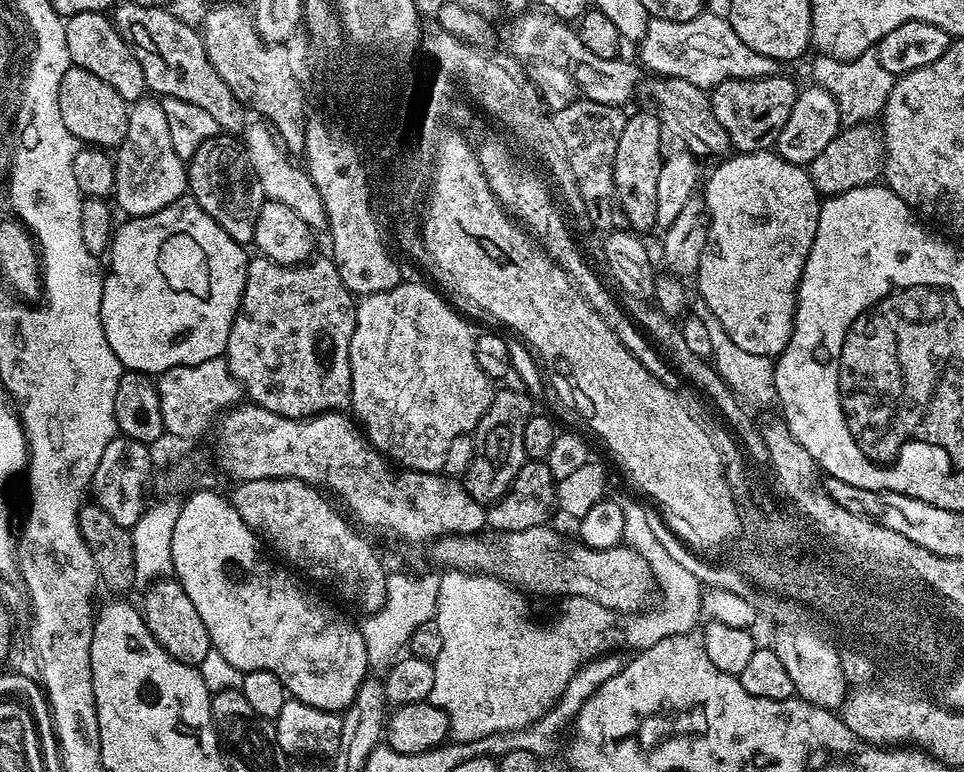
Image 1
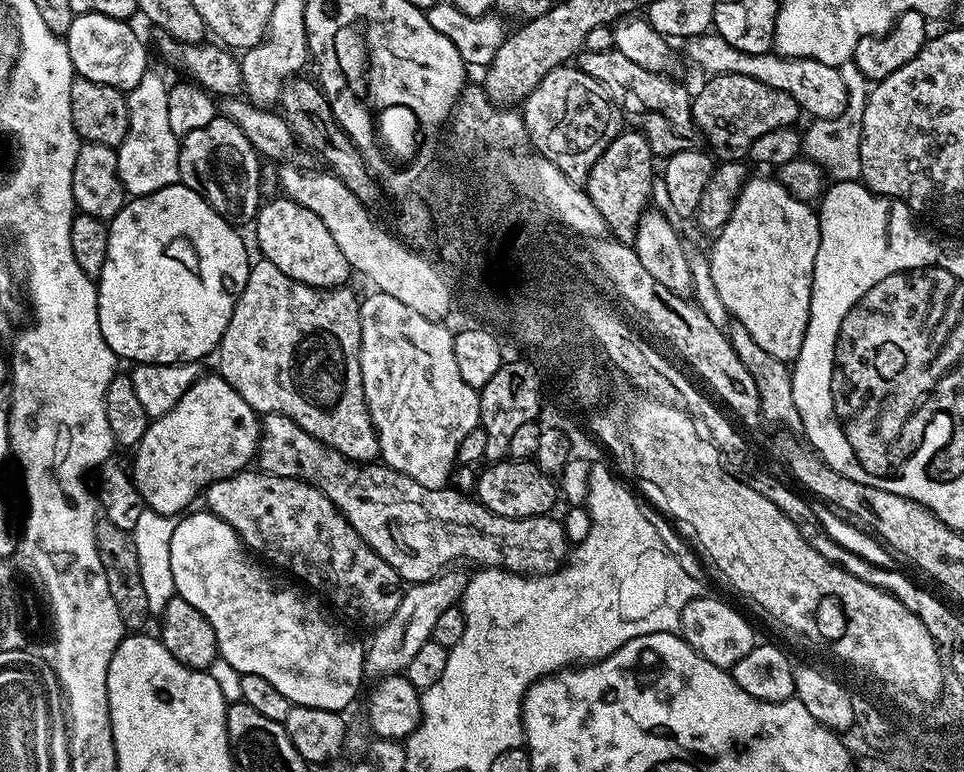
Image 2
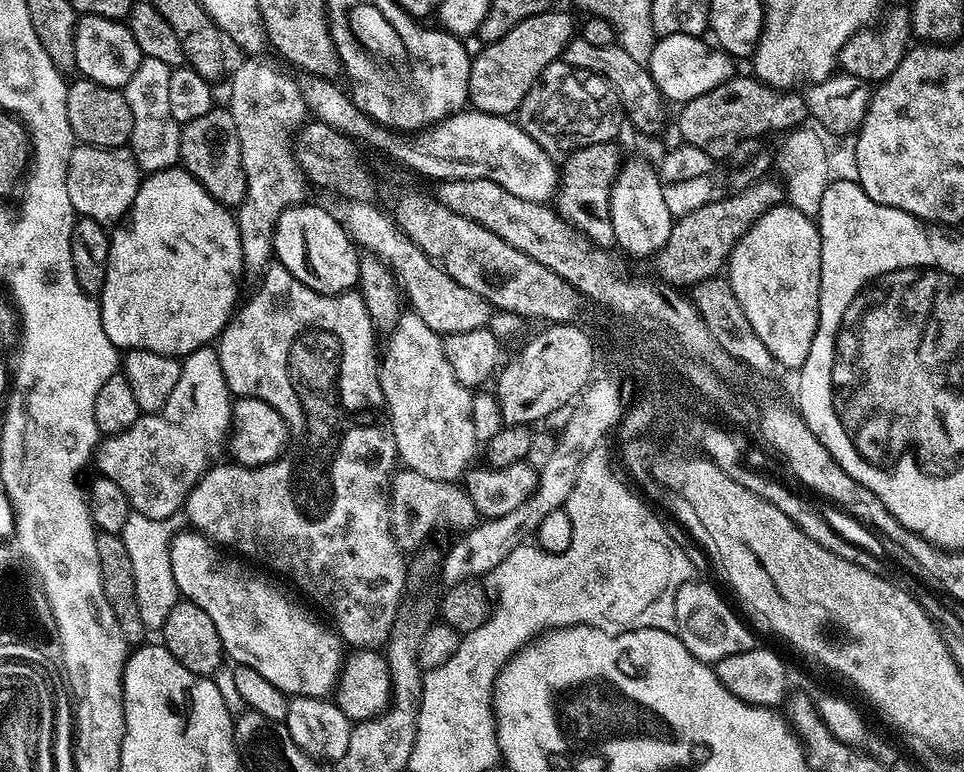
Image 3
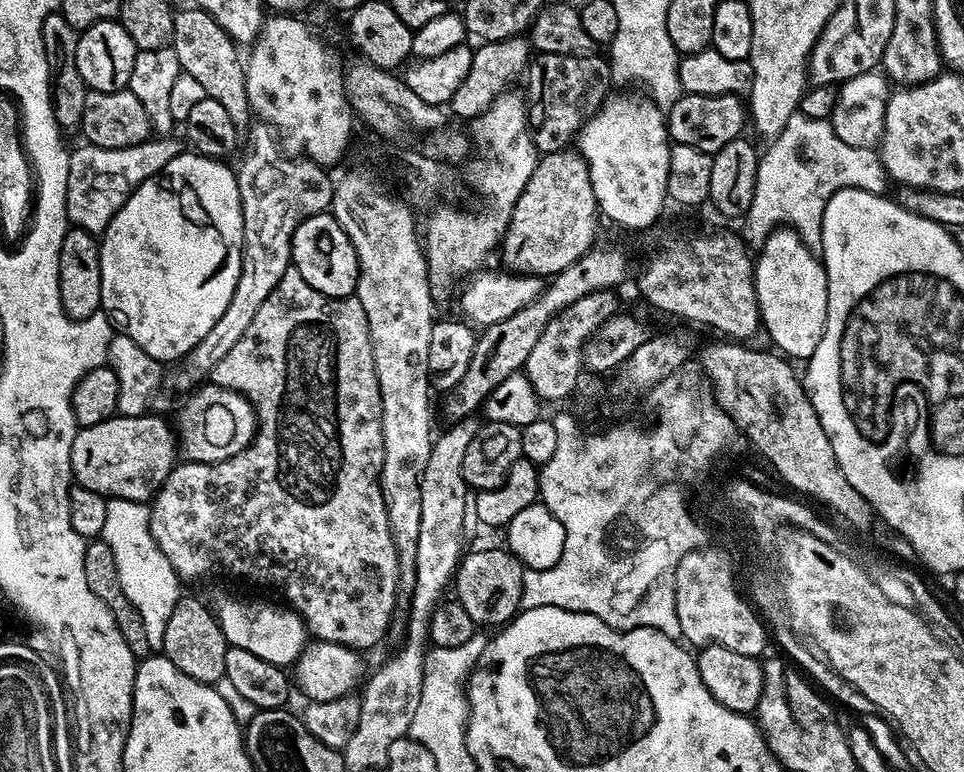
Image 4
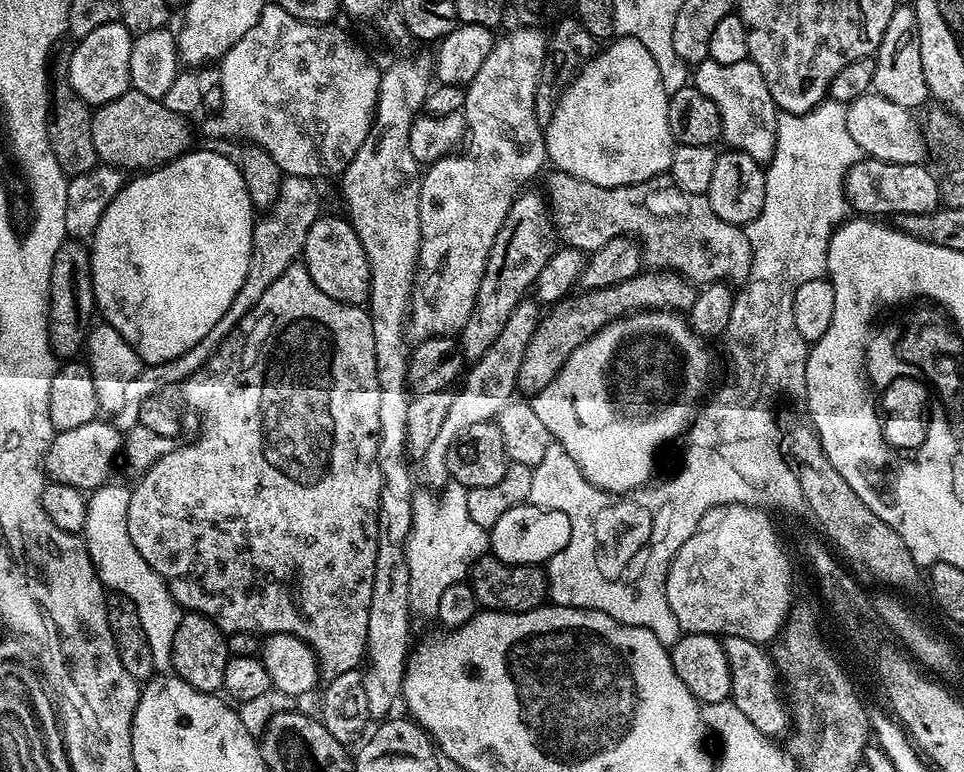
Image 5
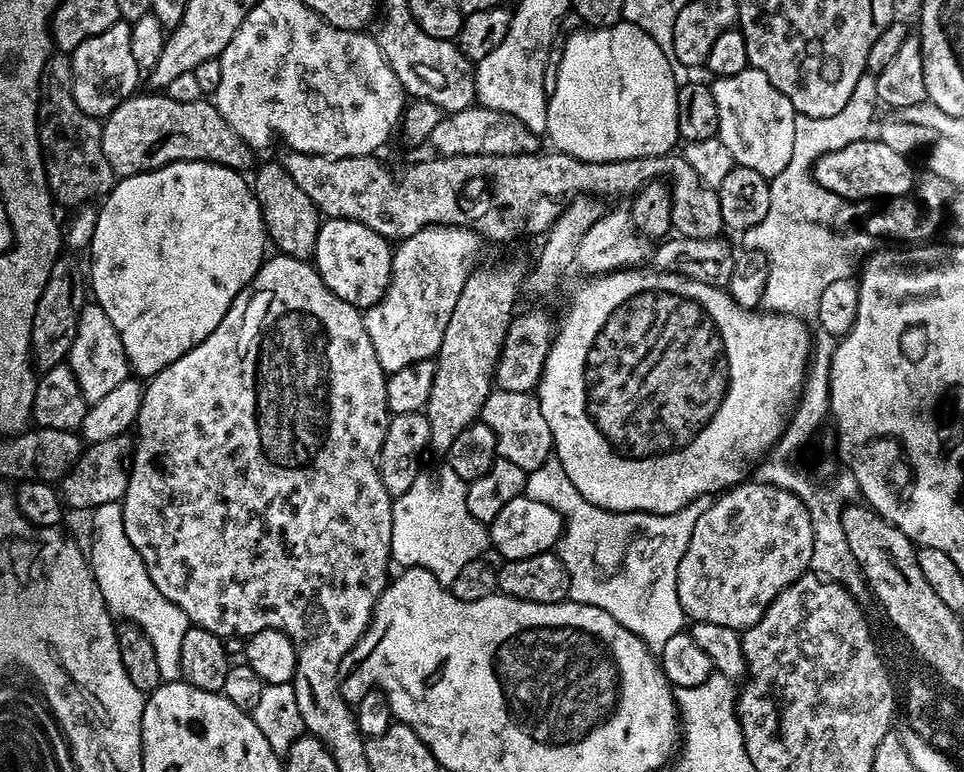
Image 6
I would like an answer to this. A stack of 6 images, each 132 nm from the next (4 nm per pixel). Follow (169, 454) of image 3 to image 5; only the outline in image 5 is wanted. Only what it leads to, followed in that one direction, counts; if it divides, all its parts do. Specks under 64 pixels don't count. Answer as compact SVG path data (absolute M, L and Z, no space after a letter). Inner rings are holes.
M107 419L91 420L78 430L66 430L55 437L46 457L47 475L54 478L55 483L95 490L113 479L112 467L121 459L124 438L119 428L104 420Z

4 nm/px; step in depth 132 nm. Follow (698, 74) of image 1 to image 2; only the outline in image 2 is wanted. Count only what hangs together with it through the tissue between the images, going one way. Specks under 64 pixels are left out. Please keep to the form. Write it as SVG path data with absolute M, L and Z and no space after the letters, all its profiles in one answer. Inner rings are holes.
M709 30L702 36L692 36L683 41L684 56L696 68L708 72L709 77L722 74L742 74L746 78L754 78L754 82L763 82L765 86L774 86L774 90L782 90L798 102L801 113L812 115L816 120L829 120L842 114L848 101L846 84L842 82L839 68L826 66L826 62L818 62L814 58L793 58L777 56L775 51L762 54L746 54L738 50L738 46L730 46L726 38Z

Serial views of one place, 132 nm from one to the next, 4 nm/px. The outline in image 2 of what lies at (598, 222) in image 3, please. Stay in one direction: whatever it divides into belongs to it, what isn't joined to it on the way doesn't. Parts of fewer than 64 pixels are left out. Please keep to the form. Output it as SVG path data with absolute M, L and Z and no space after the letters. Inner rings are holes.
M625 129L612 140L607 150L592 163L586 177L586 191L590 201L601 211L609 233L623 244L632 244L636 238L638 222L650 204L652 195L652 163L654 157L649 137L634 130Z

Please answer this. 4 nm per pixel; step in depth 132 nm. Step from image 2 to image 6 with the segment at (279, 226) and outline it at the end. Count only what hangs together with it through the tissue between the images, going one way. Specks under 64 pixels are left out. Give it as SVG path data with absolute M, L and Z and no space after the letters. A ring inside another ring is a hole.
M325 219L318 230L314 267L324 285L338 298L361 310L374 306L386 294L392 277L393 245L370 226L353 220Z

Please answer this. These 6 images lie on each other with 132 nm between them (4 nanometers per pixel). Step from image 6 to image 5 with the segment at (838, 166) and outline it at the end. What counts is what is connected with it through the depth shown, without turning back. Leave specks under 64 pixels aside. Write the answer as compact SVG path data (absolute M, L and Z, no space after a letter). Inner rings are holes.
M862 158L848 172L844 180L851 211L868 218L892 218L898 212L926 214L941 207L940 182L924 164L895 164Z

